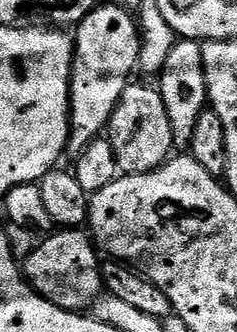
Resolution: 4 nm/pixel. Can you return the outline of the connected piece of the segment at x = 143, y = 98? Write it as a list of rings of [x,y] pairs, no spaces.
[[[131,83],[123,91],[120,103],[107,126],[107,139],[115,151],[118,170],[122,174],[149,173],[169,160],[174,152],[171,124],[158,90]]]

